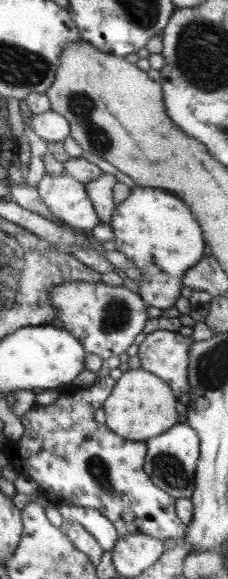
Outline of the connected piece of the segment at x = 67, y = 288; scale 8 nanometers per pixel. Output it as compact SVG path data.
M67 281L50 287L49 298L63 329L78 340L85 353L97 355L104 362L108 357L124 353L148 319L146 305L139 294L122 285L114 287L102 281Z

